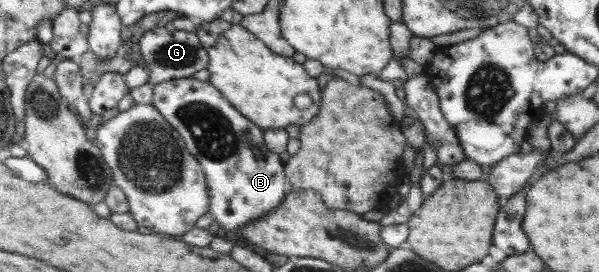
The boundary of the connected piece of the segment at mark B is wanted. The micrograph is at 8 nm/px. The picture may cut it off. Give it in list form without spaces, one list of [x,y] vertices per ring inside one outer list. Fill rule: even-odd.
[[[192,76],[159,83],[154,86],[152,105],[181,137],[185,136],[188,152],[205,164],[209,184],[213,184],[211,216],[224,232],[235,232],[284,202],[292,185],[283,176],[283,162],[279,156],[267,156],[263,130],[239,112],[216,86]]]

